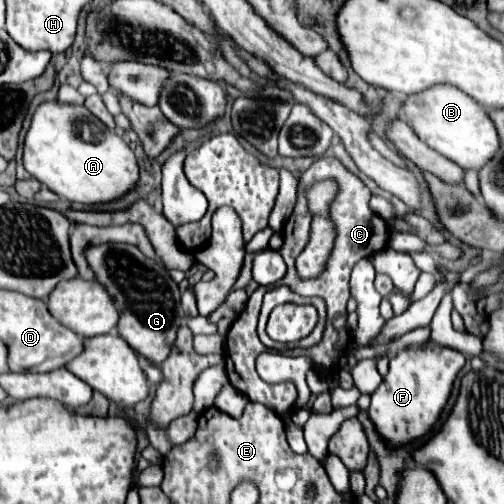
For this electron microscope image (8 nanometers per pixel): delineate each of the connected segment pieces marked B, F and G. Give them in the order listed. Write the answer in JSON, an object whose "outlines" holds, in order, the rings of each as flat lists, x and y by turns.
{"outlines":[[[438,84,420,94,408,96,404,102,404,114,420,140,464,170,480,170,500,150,500,136,490,120,490,112,454,86]],[[438,344,426,348,406,348,390,358,390,372,372,394,368,408,370,422,390,450,410,444,432,430,448,404,454,380,464,368,464,362,464,354]],[[100,244,90,248,86,256,96,280,104,284,120,312,118,334,146,360,152,364,162,364,168,358,176,332,184,322,178,284,170,278,164,266,146,258,132,244]]]}

